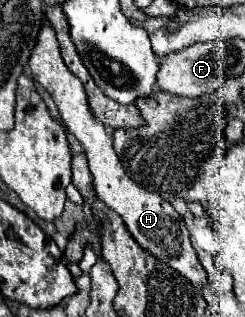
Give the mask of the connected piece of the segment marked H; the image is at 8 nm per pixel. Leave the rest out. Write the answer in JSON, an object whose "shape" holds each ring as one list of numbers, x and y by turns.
{"shape":[[44,20,42,28,40,28,40,34,38,34,38,40,32,50,28,66,30,66,32,78,38,84,42,84,48,90,48,94,52,96,52,100,56,102,66,128,82,144,84,154,88,158,88,168,92,174,92,186,94,186,96,198,100,202,104,202,104,206,110,206,124,220,124,226,128,228,132,238,146,252,150,252,154,258,162,260,164,264,174,268,178,274,188,278,196,288,204,288,208,284,208,276,196,256,196,250,190,244,188,230,186,230,182,218,176,214,176,210,172,208,170,202,160,198,156,192,148,192,146,188,134,184,130,180,130,176,124,172,124,168,114,152,112,136,106,132,106,126,98,124,98,120,94,120,94,114,90,114,90,104,86,100,82,82,62,62,62,56,58,50,58,40,56,40,54,30,50,28,48,20]]}

